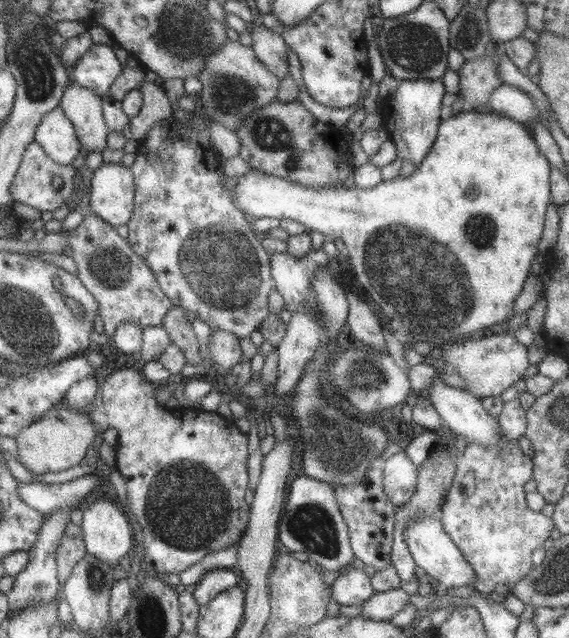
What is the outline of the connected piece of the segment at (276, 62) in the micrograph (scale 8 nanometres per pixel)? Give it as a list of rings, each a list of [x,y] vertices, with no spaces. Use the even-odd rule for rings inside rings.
[[[260,23],[252,32],[252,38],[257,55],[269,65],[273,73],[281,78],[288,75],[288,45],[285,37],[281,35],[281,29],[270,29]]]

